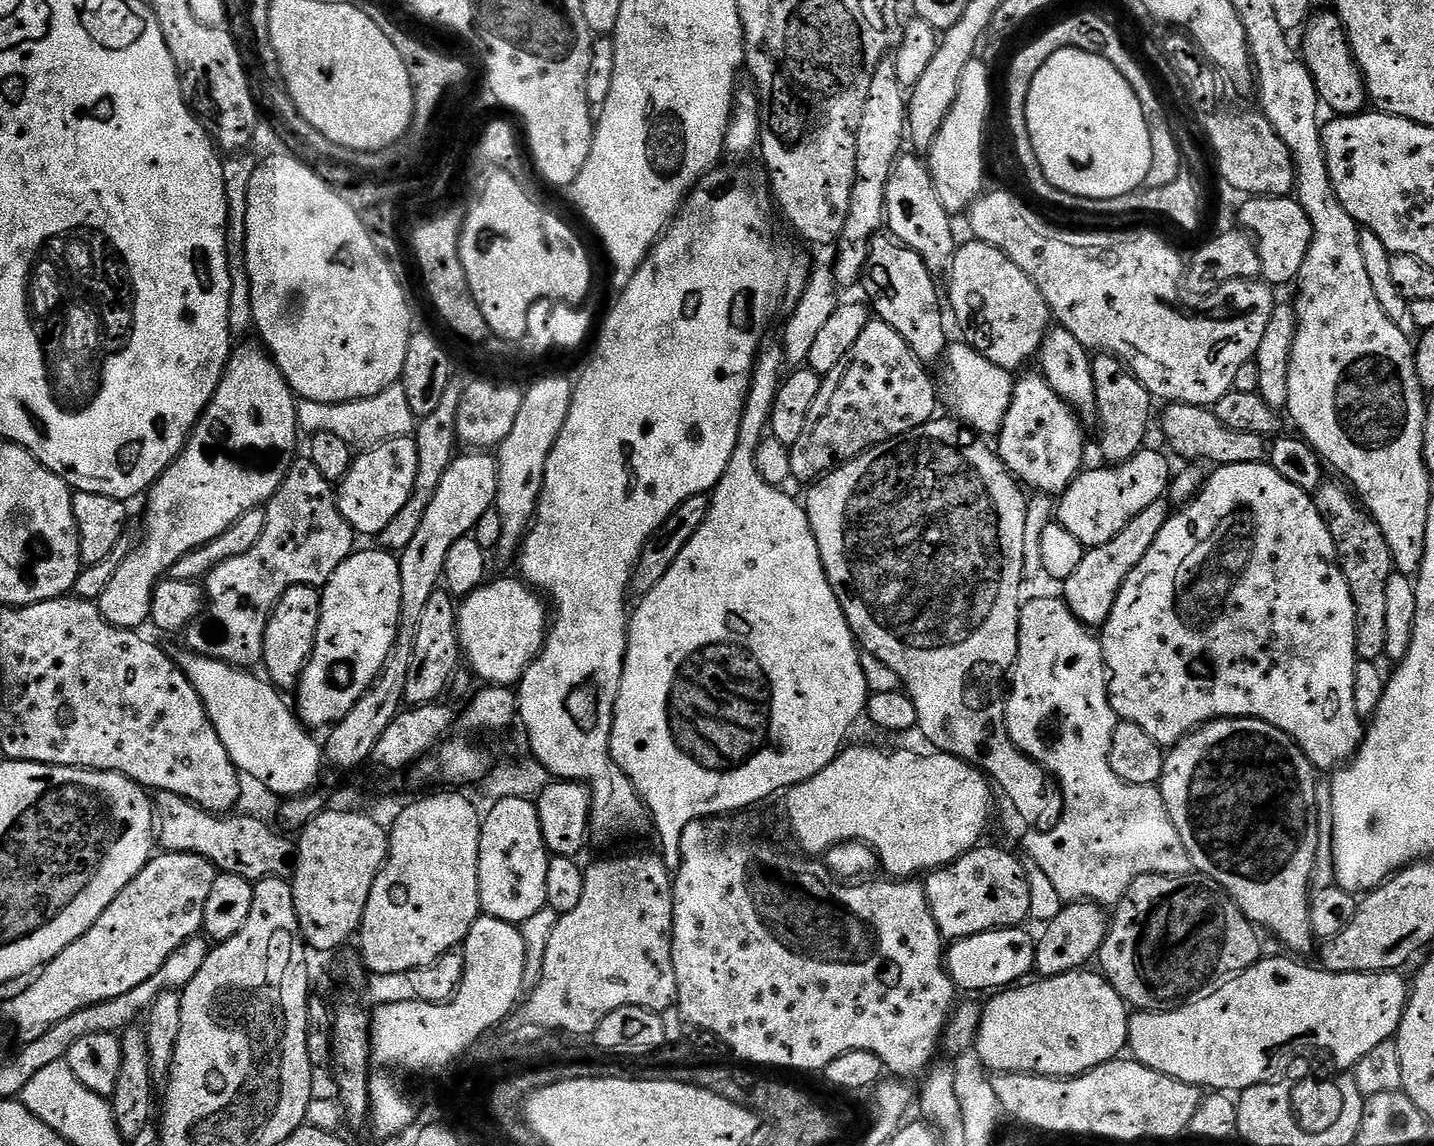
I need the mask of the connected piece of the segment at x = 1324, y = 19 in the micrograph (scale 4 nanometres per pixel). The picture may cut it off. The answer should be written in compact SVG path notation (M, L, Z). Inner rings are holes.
M1327 10L1321 16L1313 15L1302 29L1304 41L1298 44L1304 64L1316 83L1325 109L1333 108L1333 113L1354 116L1366 108L1366 89L1364 75L1356 64L1356 55L1348 41L1348 32L1335 11ZM1304 51L1304 52L1303 52Z

